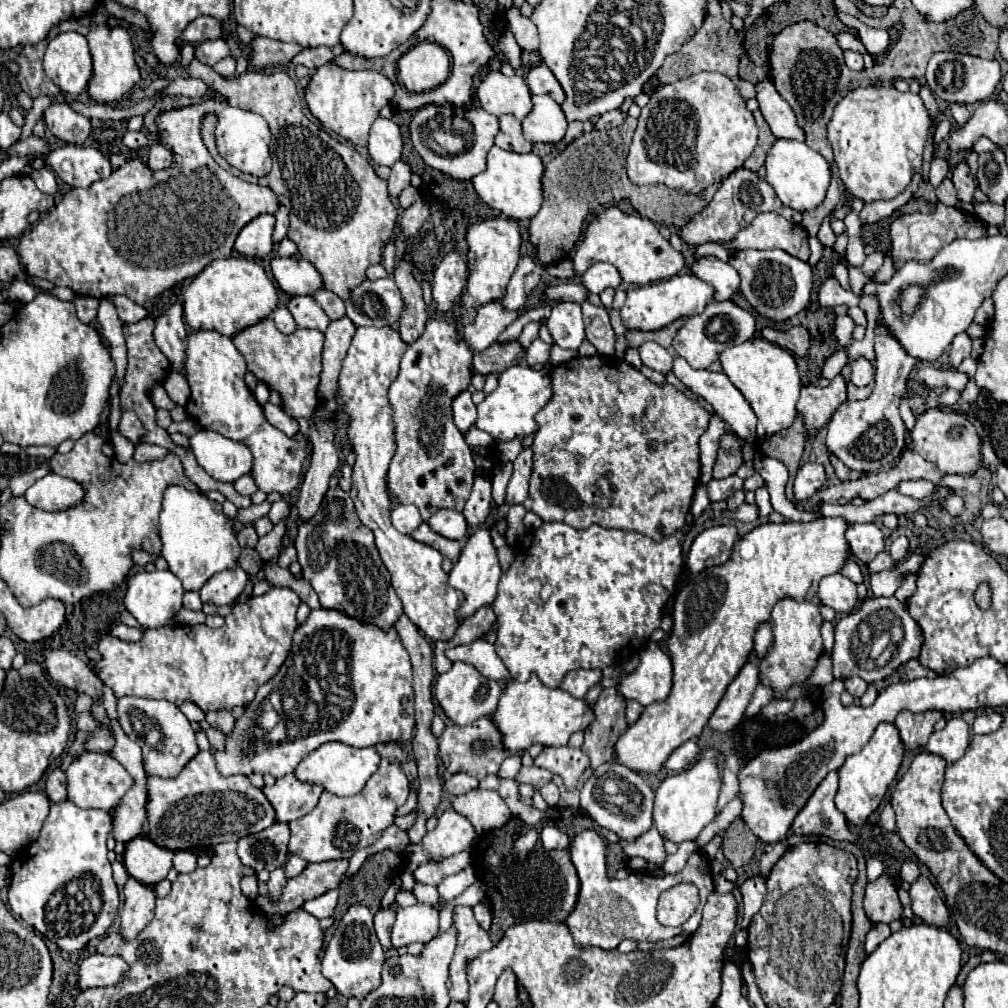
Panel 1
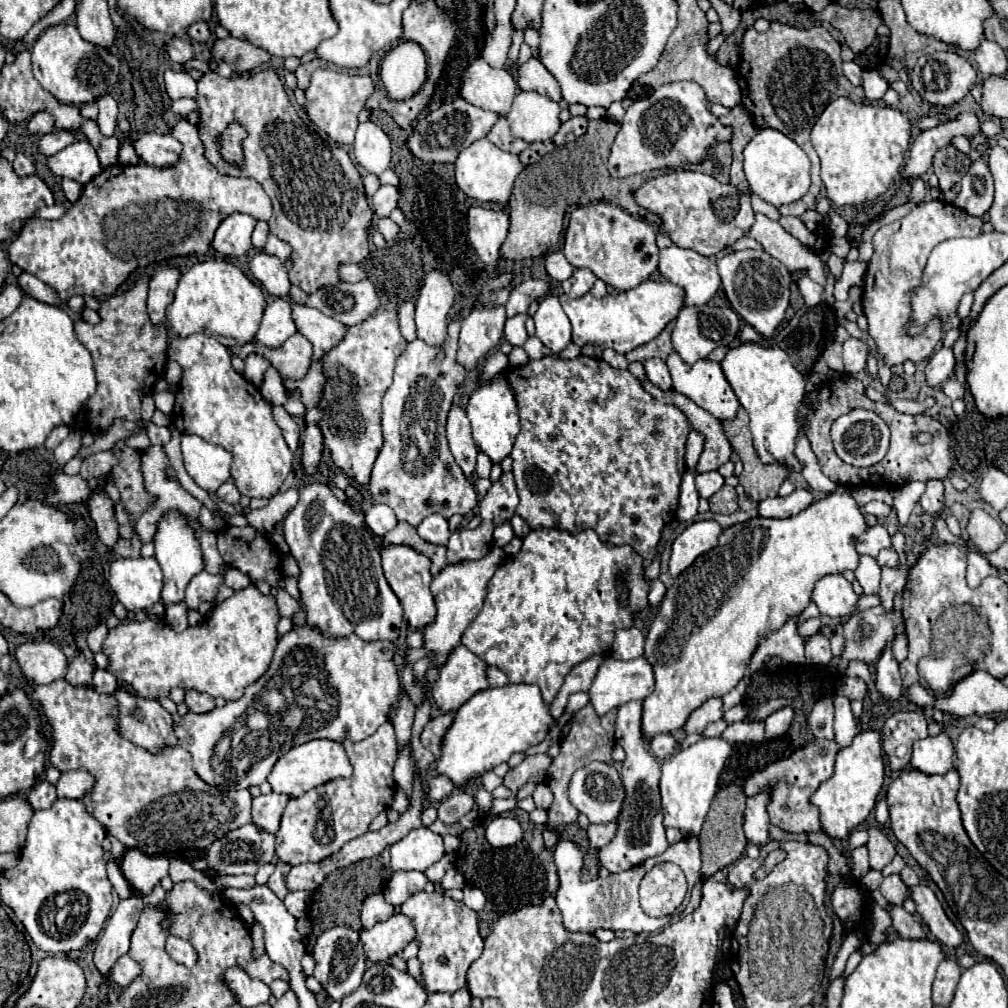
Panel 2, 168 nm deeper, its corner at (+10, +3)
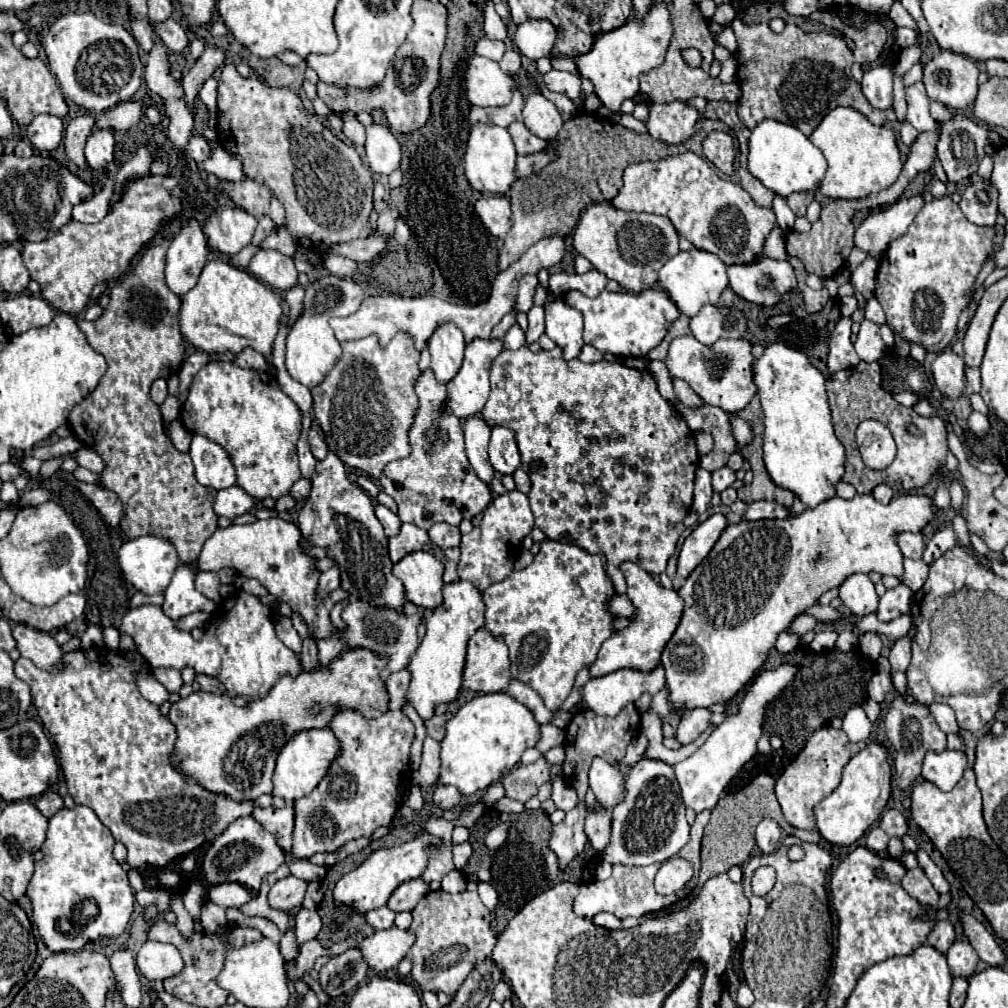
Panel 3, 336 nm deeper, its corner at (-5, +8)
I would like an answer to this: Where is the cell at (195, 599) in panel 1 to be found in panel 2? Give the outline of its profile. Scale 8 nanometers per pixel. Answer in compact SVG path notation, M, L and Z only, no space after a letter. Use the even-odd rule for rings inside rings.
M184 601L168 605L166 621L174 631L184 631L188 627L188 607L184 605Z

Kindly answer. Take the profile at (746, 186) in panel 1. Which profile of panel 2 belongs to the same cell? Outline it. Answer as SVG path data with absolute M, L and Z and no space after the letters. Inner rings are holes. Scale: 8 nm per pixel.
M674 171L644 183L636 193L636 203L662 217L662 229L678 247L688 247L704 257L712 257L742 235L754 223L752 201L748 193L738 191L732 183L720 183L712 175L698 171Z

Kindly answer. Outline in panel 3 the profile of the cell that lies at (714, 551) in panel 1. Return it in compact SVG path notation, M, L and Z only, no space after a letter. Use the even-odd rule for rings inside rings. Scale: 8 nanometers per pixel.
M713 514L685 538L677 560L679 576L687 578L697 568L697 564L707 558L707 554L711 552L713 544L719 540L725 526L727 526L727 518L723 514Z

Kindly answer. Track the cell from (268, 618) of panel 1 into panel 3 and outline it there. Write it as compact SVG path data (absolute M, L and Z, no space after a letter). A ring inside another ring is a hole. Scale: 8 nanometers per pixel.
M237 592L223 600L219 610L213 614L203 640L193 640L189 632L175 626L175 620L167 618L161 606L139 606L123 616L121 632L133 636L137 650L153 668L177 668L191 666L197 674L217 678L231 698L249 696L249 700L261 700L283 676L299 674L299 658L293 654L275 634L273 612L261 604L253 594Z

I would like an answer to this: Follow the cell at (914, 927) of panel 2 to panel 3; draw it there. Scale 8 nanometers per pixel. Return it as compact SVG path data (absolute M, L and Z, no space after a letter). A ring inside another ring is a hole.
M941 920L941 922L937 922L937 926L933 928L933 932L929 934L927 944L933 946L935 950L939 950L939 952L945 954L945 952L949 950L949 946L951 946L953 940L955 940L953 924L951 924L949 920Z

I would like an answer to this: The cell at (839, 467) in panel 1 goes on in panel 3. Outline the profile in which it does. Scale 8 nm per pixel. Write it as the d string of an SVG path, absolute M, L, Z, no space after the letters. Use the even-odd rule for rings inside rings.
M861 360L857 366L833 374L831 380L827 380L827 394L829 394L831 412L833 412L835 434L847 450L847 464L845 464L843 480L849 482L851 486L855 486L857 494L869 494L877 484L889 484L895 492L909 492L909 490L921 488L933 478L935 470L945 462L945 458L947 458L947 438L945 438L947 426L945 426L945 422L937 416L923 418L923 416L915 414L913 408L905 408L899 402L895 402L895 398L881 388L881 368L877 362ZM867 418L883 422L891 430L895 444L897 444L895 464L891 464L889 468L885 468L881 472L875 472L863 464L861 454L855 444L857 424Z

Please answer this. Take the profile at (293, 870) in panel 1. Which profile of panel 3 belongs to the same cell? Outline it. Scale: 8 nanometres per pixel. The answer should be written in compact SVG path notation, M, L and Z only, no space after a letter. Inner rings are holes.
M295 876L277 880L269 890L269 906L281 912L291 912L293 908L301 906L305 890L307 890L307 882Z

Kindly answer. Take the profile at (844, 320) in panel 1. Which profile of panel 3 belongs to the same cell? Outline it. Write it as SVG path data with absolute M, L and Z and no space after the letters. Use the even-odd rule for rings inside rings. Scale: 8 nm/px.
M871 298L871 300L867 302L865 318L873 320L873 322L877 322L877 324L883 324L883 310L881 310L881 306L879 306L879 302L877 302L875 298Z

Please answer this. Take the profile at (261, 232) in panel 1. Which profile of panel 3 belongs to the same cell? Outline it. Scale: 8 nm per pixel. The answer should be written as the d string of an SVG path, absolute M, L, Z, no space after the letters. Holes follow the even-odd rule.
M217 204L211 208L203 234L209 246L221 254L233 256L243 250L257 228L257 218L243 208L233 208L231 204Z

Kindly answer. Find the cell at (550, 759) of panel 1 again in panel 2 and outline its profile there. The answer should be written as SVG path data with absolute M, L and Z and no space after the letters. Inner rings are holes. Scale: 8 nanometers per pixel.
M548 753L530 755L518 767L510 769L504 775L504 785L516 793L522 783L534 781L534 779L542 779L546 775L546 771L548 771L550 765L552 765L552 757Z

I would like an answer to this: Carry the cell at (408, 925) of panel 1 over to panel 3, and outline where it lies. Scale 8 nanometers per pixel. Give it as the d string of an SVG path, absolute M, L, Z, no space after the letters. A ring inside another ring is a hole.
M393 926L389 930L381 930L365 938L359 944L359 950L367 966L377 974L381 974L381 972L393 970L405 958L413 942L415 942L415 936L409 930L399 930L397 926Z

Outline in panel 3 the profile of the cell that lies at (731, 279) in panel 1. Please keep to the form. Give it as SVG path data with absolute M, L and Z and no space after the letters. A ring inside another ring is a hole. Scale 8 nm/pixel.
M689 250L689 252L679 252L675 258L671 258L661 270L659 270L659 288L667 292L667 296L675 302L681 314L685 316L695 316L701 306L705 304L717 304L721 292L729 286L727 280L727 266L709 252L703 250Z

